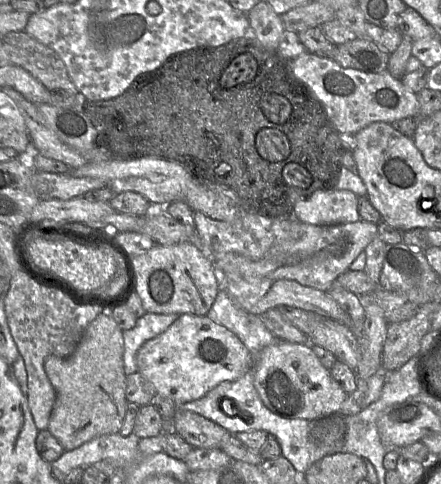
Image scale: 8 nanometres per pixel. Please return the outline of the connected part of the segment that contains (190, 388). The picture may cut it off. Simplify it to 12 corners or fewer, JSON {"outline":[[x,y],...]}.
{"outline":[[207,315],[180,317],[137,352],[138,372],[176,405],[255,364]]}

